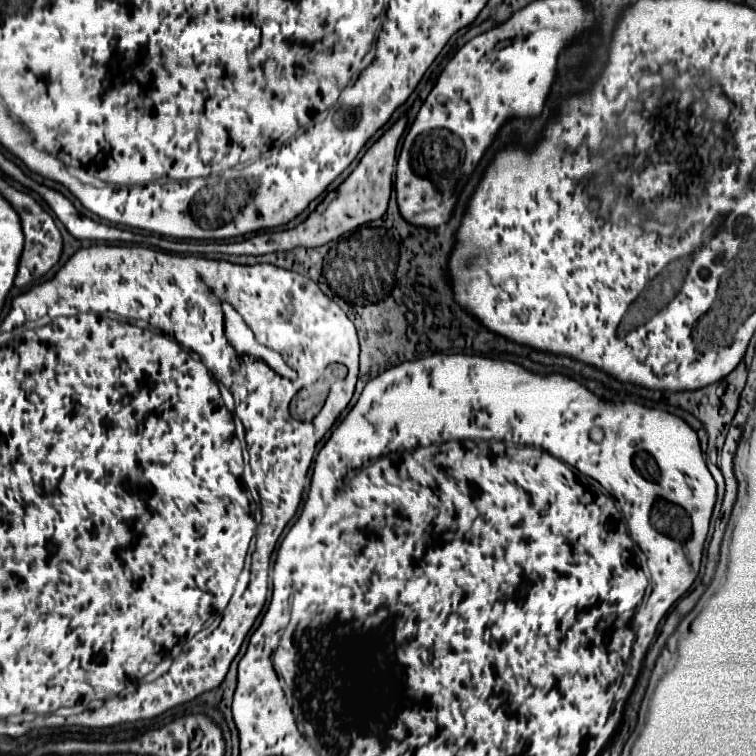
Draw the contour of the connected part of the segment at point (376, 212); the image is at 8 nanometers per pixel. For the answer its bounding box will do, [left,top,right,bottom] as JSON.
[143,118,405,256]

